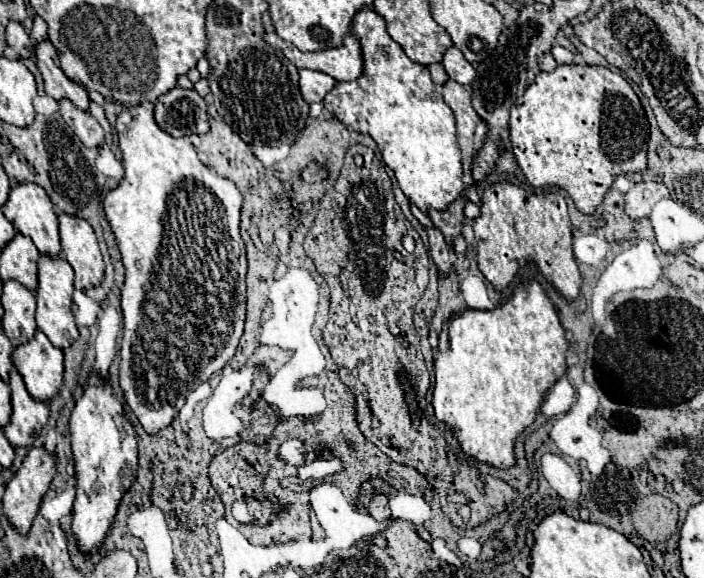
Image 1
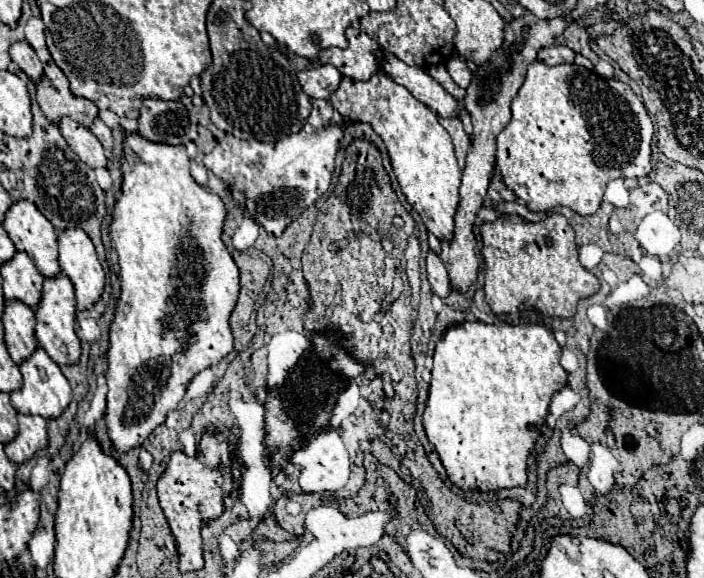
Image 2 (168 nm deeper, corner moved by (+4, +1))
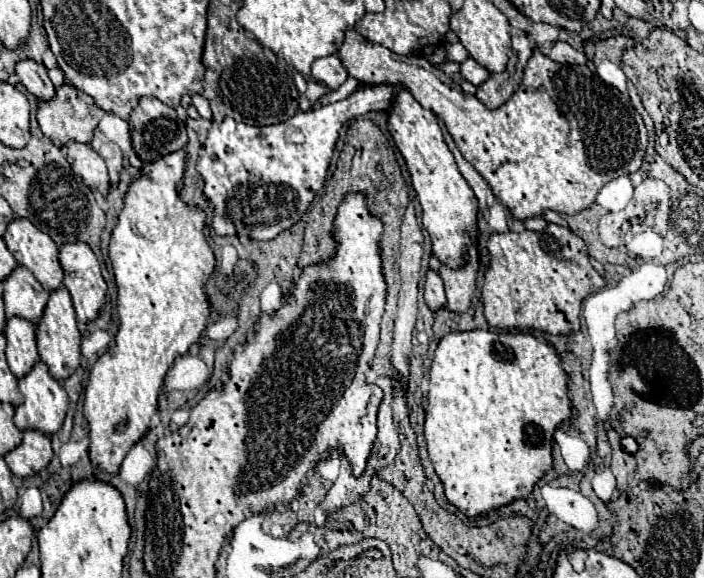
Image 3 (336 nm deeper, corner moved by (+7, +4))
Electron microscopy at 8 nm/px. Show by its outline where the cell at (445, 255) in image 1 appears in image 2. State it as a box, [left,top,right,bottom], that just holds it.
[426,251,450,299]

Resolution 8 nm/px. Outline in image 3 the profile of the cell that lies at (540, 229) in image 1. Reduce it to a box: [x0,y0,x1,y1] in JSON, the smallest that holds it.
[481,224,605,334]

